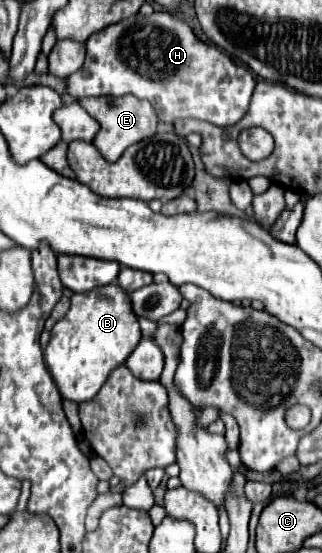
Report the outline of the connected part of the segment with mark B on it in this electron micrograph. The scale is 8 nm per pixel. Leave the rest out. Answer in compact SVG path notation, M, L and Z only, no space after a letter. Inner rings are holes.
M110 283L90 293L74 293L70 311L54 325L44 361L54 377L58 391L76 403L92 399L110 371L122 365L140 343L140 325L132 311L130 295L120 285Z

